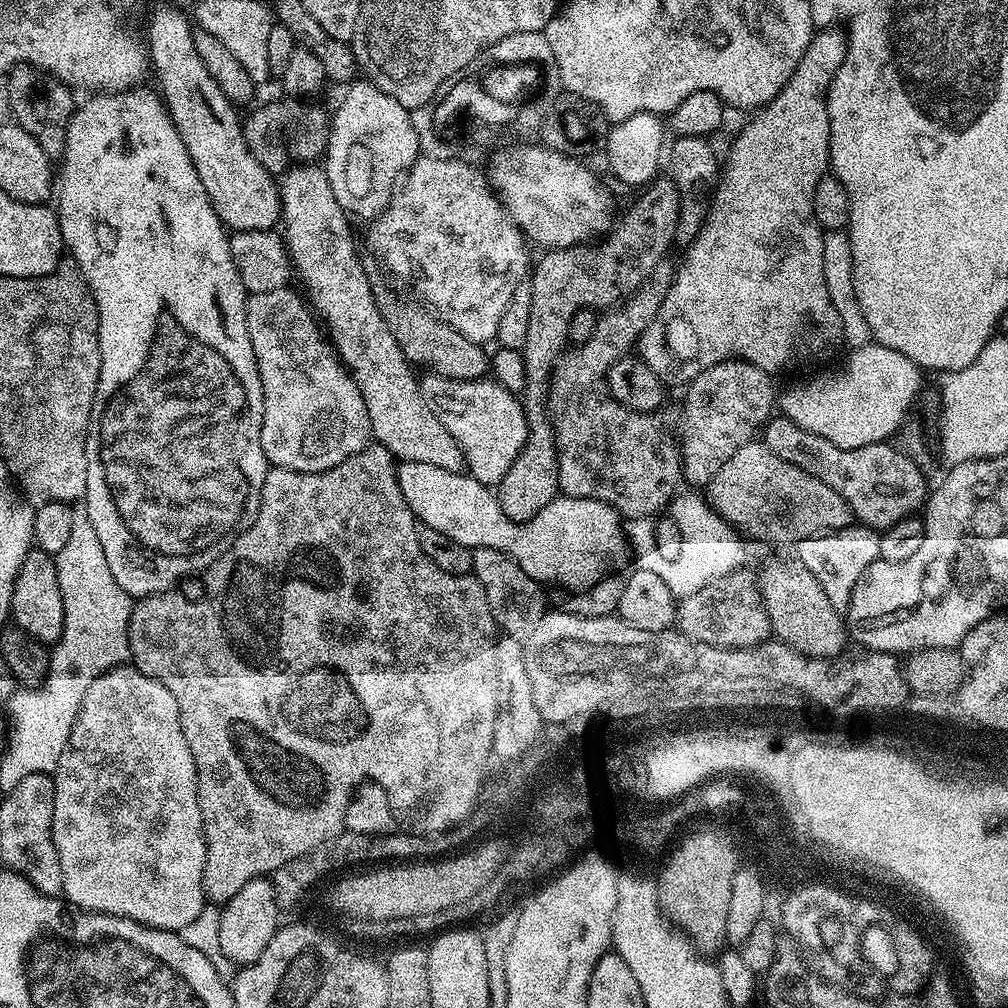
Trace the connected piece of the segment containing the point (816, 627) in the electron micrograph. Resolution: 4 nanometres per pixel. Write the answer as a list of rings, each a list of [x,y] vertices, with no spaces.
[[[771,562],[763,574],[764,595],[771,613],[771,635],[777,641],[788,644],[806,657],[836,656],[844,648],[846,624],[841,613],[830,606],[826,590],[818,586],[818,578],[802,565],[793,562]]]

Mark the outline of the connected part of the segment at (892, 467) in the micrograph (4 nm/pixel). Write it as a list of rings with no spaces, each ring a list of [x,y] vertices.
[[[795,426],[789,427],[788,437],[776,432],[770,441],[773,452],[792,464],[803,468],[811,476],[817,476],[823,484],[840,495],[863,527],[873,530],[893,528],[900,520],[907,520],[919,513],[929,495],[926,477],[891,443],[867,444],[861,448],[839,448],[826,438],[814,436]]]

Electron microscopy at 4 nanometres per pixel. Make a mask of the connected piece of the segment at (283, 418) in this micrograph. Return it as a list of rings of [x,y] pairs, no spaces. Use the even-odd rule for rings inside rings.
[[[287,287],[275,288],[269,292],[254,292],[247,297],[246,311],[248,314],[248,334],[250,336],[250,346],[254,350],[256,359],[255,375],[260,376],[260,388],[264,391],[264,404],[260,414],[260,427],[258,429],[258,439],[260,448],[264,452],[264,459],[269,465],[277,468],[289,468],[295,472],[321,472],[330,466],[338,466],[338,462],[346,462],[354,454],[358,454],[362,449],[368,447],[370,443],[370,429],[367,408],[364,406],[364,400],[360,396],[360,390],[355,380],[349,373],[347,367],[341,363],[335,355],[328,356],[324,349],[324,344],[320,341],[320,336],[316,333],[316,328],[312,325],[312,320],[308,317],[308,312],[304,309],[304,304],[295,296],[288,292]]]

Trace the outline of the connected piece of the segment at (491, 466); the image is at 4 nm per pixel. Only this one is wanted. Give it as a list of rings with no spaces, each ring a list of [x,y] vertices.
[[[476,379],[472,380],[472,388],[464,392],[468,396],[468,408],[460,408],[460,416],[456,416],[455,442],[461,447],[463,462],[468,463],[467,471],[482,486],[499,485],[500,479],[513,471],[512,463],[521,458],[528,438],[528,425],[525,421],[525,409],[518,399],[504,400],[500,392],[496,392],[496,384],[492,388],[476,388]]]

